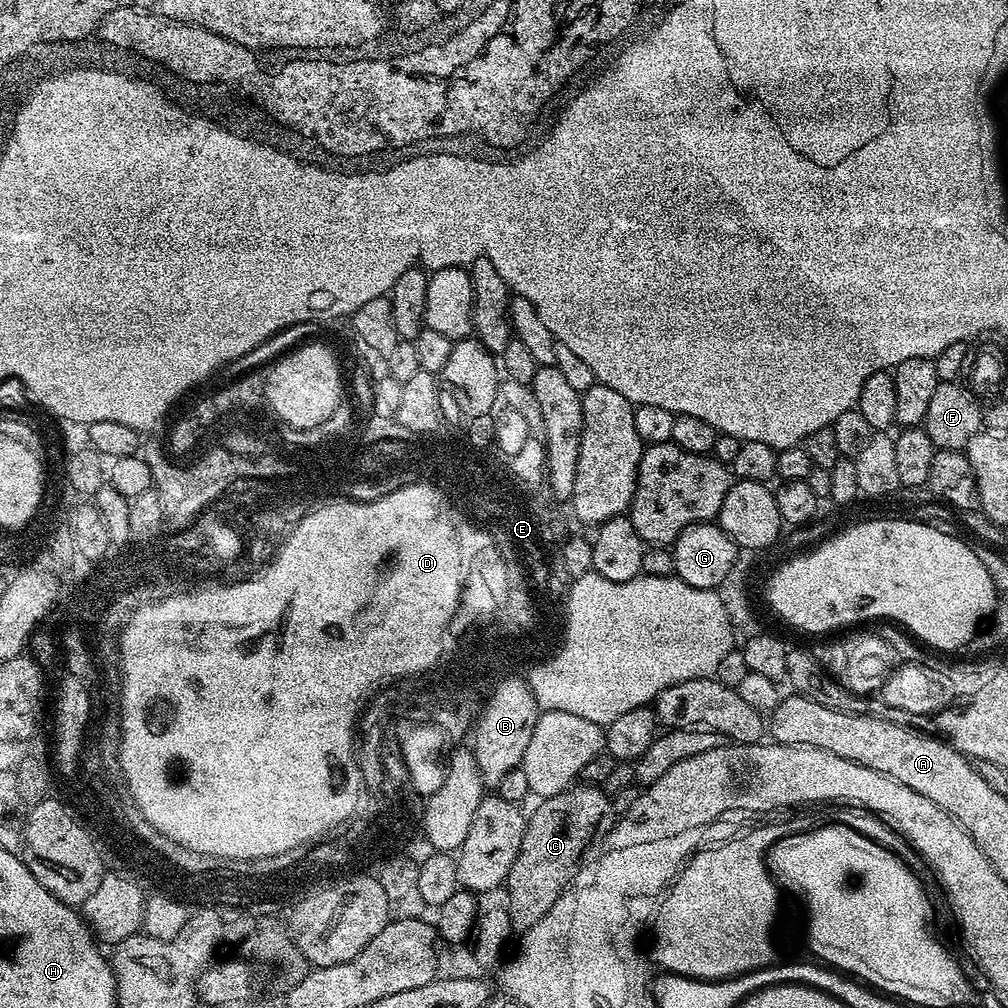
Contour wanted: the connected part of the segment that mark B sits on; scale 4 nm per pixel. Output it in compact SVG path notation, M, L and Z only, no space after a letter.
M513 675L498 681L493 686L492 693L486 696L474 724L476 737L470 740L480 776L488 786L499 786L510 770L523 765L526 745L530 743L530 734L534 734L534 726L542 711L526 680Z

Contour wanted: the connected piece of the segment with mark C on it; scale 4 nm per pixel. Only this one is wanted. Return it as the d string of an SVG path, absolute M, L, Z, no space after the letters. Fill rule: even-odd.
M581 783L565 792L541 799L532 816L530 812L524 825L518 858L514 858L514 866L510 866L506 881L506 911L517 933L523 934L526 929L532 928L534 922L538 922L538 918L542 918L554 902L558 902L574 878L584 853L597 839L601 829L613 823L612 802L613 797L603 787Z

